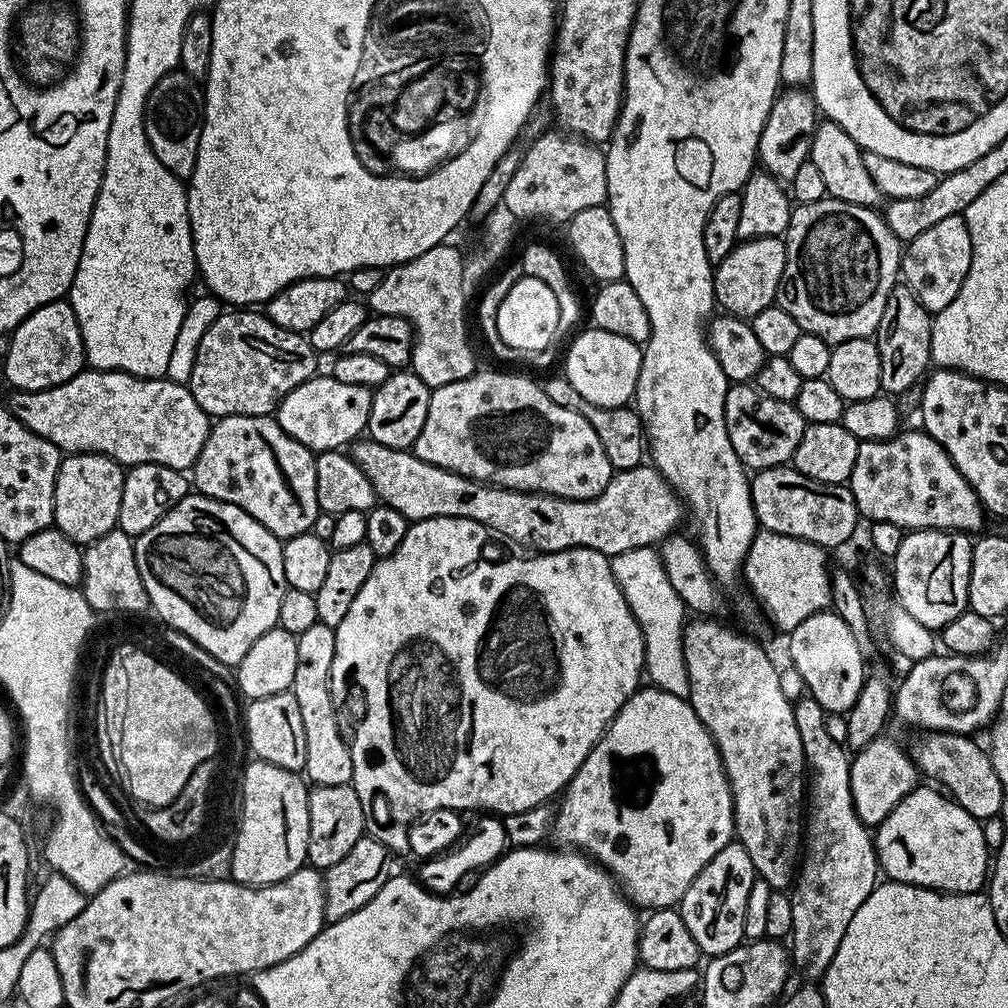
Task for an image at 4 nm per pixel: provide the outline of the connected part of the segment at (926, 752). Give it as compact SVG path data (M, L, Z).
M925 731L910 748L910 755L917 769L924 772L945 793L964 807L973 818L986 821L991 816L1000 816L1002 806L1002 782L998 782L998 774L994 774L994 766L987 751L975 744L973 737L959 732Z

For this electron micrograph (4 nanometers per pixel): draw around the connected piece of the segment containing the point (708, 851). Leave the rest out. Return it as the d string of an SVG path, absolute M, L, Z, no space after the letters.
M655 686L641 687L622 706L622 710L608 724L608 729L602 734L602 738L590 750L590 754L582 762L582 766L574 774L574 778L564 789L559 797L560 808L555 809L551 839L556 839L557 845L568 850L579 850L583 855L596 861L600 867L612 873L617 885L622 889L625 896L632 901L633 905L641 909L655 910L657 908L671 908L679 905L680 899L686 894L690 882L722 850L722 846L733 843L736 823L734 822L734 806L732 805L732 791L726 770L722 766L720 751L712 740L711 734L702 726L698 714L694 714L692 705L683 696L675 696Z

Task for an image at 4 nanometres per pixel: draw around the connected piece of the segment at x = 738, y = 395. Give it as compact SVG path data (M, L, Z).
M736 382L729 387L724 417L726 434L730 434L730 446L734 446L734 454L738 454L748 470L785 467L791 461L794 450L798 450L798 442L802 442L806 427L795 403L770 398L748 382Z

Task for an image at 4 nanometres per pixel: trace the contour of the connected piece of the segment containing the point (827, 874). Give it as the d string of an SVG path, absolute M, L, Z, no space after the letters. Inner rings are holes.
M812 696L803 699L795 701L794 722L798 722L810 777L810 807L806 812L806 851L790 892L794 906L790 960L793 965L801 964L806 975L820 978L838 954L850 918L876 887L878 865L873 833L858 818L850 794L849 749L830 736L824 707Z

